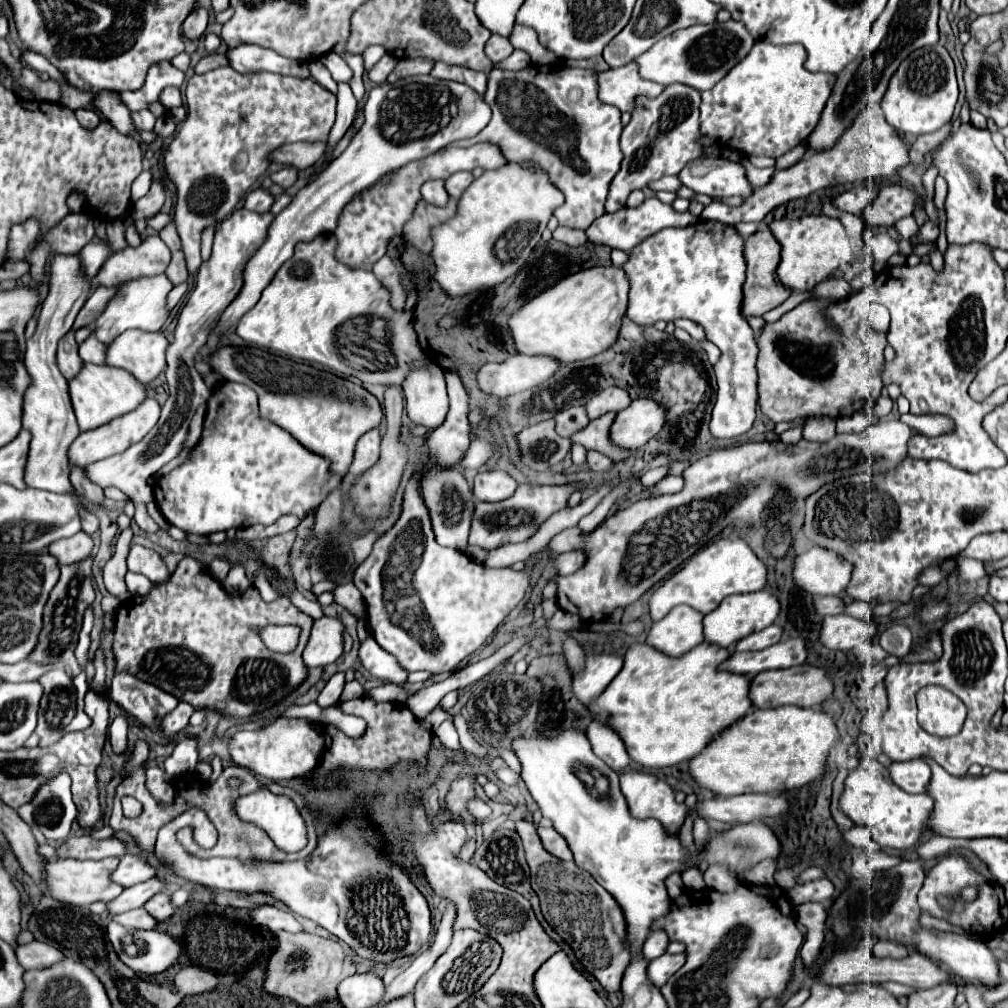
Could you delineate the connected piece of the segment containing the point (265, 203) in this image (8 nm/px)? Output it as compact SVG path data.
M263 187L253 189L253 191L247 195L247 199L245 199L245 207L251 209L251 211L257 211L257 213L269 211L273 203L275 203L275 197L273 197L269 191L265 191Z

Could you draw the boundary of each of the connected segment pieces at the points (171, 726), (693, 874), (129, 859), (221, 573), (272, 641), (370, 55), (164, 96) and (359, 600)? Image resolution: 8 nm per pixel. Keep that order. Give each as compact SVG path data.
M181 701L171 713L165 715L165 719L163 719L165 733L179 733L179 731L183 731L189 725L189 717L193 715L193 711L195 711L193 705Z
M689 867L687 871L683 871L683 883L689 889L701 889L701 885L705 885L703 873L697 867Z
M125 855L121 857L119 867L113 871L113 881L131 887L155 877L155 867L143 855Z
M215 559L213 563L209 563L209 573L219 581L223 581L227 577L227 571L229 571L229 567L227 567L225 559Z
M281 625L281 627L265 627L261 629L261 639L271 651L289 653L295 649L301 629L293 625Z
M381 45L369 47L369 49L363 53L363 57L365 57L365 69L371 69L371 65L375 65L383 55L385 55L385 49L381 49Z
M167 87L167 89L163 89L163 93L159 95L159 103L161 103L165 109L171 109L171 107L179 107L179 105L183 105L181 91L179 91L177 87Z
M339 583L331 593L335 597L335 603L343 605L349 613L353 611L359 619L365 617L365 601L353 583Z

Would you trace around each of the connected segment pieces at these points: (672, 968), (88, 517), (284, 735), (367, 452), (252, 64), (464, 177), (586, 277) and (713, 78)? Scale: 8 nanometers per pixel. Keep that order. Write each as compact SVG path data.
M665 953L653 961L649 961L647 965L647 977L653 985L657 987L663 987L665 981L685 963L685 953L681 955L671 955L671 953Z
M87 509L81 511L81 519L83 519L83 531L85 531L85 533L93 535L95 531L99 531L99 519L97 519L93 513L89 513Z
M279 717L273 725L269 725L263 731L237 731L229 739L227 747L237 765L241 765L249 771L255 771L263 779L293 779L293 777L301 777L315 769L315 765L323 753L323 729L319 725L313 725L311 721L305 723L303 719Z
M373 429L359 439L359 443L355 447L355 459L353 459L349 473L351 475L365 473L367 469L371 469L377 463L379 453L381 453L381 435L379 435L379 429Z
M237 45L227 49L225 53L229 65L235 71L271 71L281 75L293 75L293 77L309 77L307 63L293 61L287 57L281 57L273 53L271 49L263 49L259 45Z
M459 171L445 181L445 189L453 199L459 199L461 193L471 185L471 181L473 181L473 175L469 171Z
M613 265L579 271L575 275L561 279L555 287L537 295L523 309L519 309L517 313L511 315L509 327L511 327L511 335L515 339L517 351L525 353L525 355L551 355L563 363L583 361L583 359L595 357L597 353L603 353L617 339L621 319L627 311L627 293L629 293L629 281L625 277L625 271L621 267L613 267Z
M729 19L725 23L709 23L709 25L693 25L689 29L679 29L669 37L657 41L649 51L645 51L635 61L639 63L641 77L649 81L657 81L661 85L685 83L699 91L711 89L729 69L733 69L755 45L753 35L741 25L741 21Z

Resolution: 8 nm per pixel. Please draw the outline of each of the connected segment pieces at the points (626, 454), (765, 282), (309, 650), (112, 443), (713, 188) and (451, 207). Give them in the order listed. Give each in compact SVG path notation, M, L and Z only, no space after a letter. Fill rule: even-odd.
M605 413L603 417L593 419L583 431L575 433L571 437L571 441L583 445L587 451L599 451L615 463L627 461L633 455L633 451L621 449L619 445L613 445L613 439L609 437L609 429L611 429L615 417L617 417L617 413Z
M763 227L755 235L745 239L745 261L747 261L747 281L743 285L743 315L763 315L765 311L781 305L791 291L781 287L777 281L777 265L781 261L781 245L773 237L773 233Z
M333 617L317 619L303 651L305 665L329 665L343 653L343 623Z
M147 397L135 411L125 413L125 415L109 421L107 425L101 425L97 429L93 429L93 431L79 433L79 437L69 447L69 461L71 461L71 465L87 467L89 463L95 463L99 459L105 459L105 457L117 455L117 453L123 453L131 445L139 443L155 427L155 423L159 421L159 415L161 415L161 405L157 403L157 399Z
M725 157L691 161L679 173L679 181L695 193L703 193L709 197L749 197L753 193L745 179L745 169Z
M449 199L449 203L445 207L435 207L435 205L429 205L427 201L419 201L417 203L417 209L413 211L413 217L405 223L405 229L403 229L403 239L413 245L415 249L423 251L423 253L429 253L431 251L431 235L429 235L429 229L447 221L449 217L455 215L455 207L457 207L457 201Z

